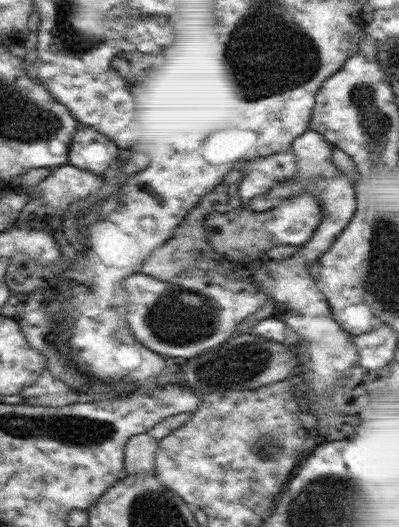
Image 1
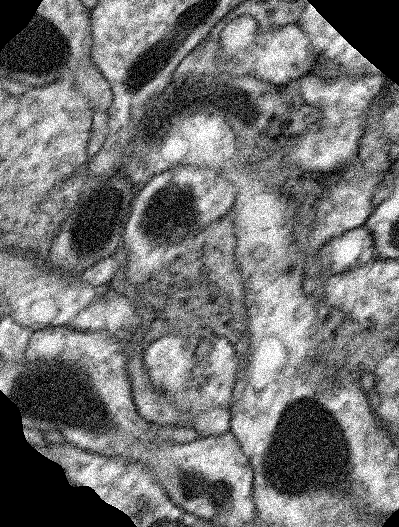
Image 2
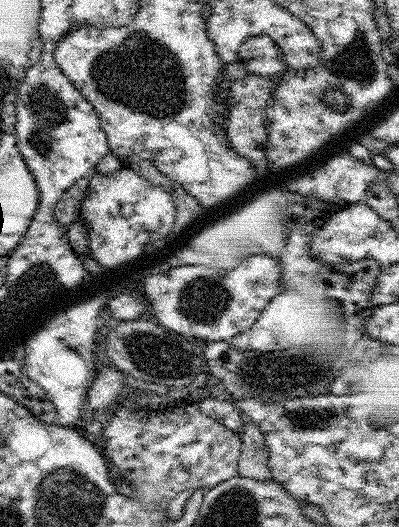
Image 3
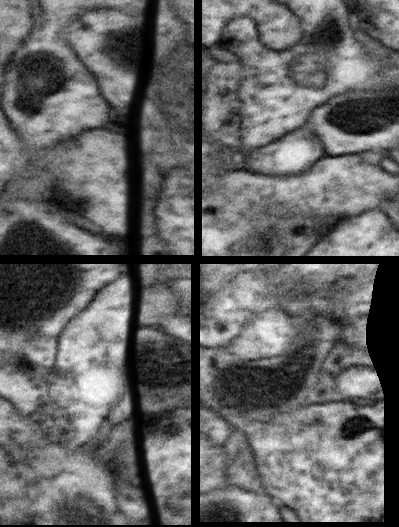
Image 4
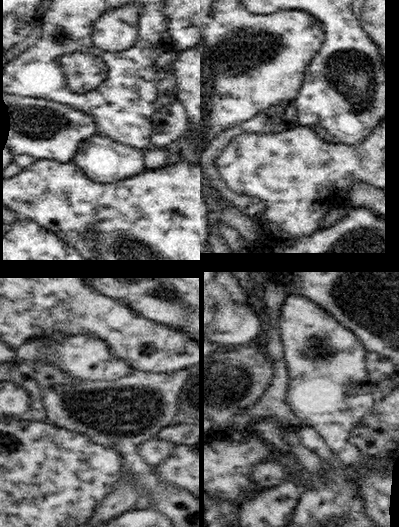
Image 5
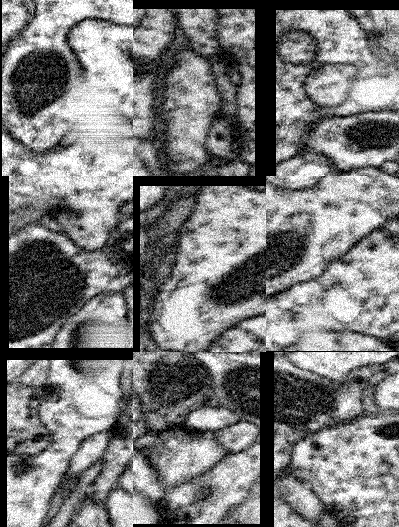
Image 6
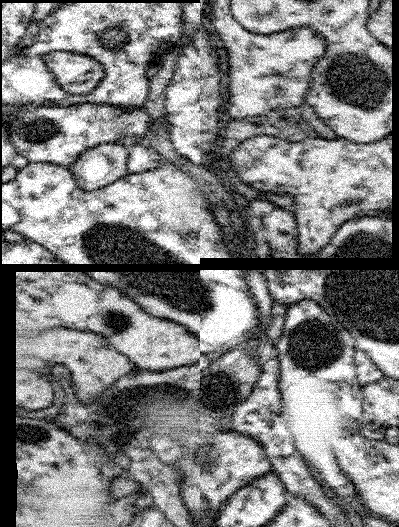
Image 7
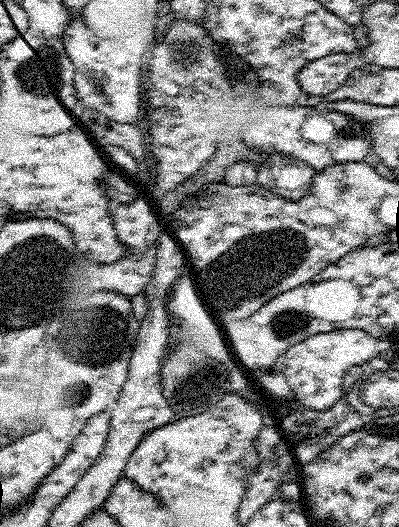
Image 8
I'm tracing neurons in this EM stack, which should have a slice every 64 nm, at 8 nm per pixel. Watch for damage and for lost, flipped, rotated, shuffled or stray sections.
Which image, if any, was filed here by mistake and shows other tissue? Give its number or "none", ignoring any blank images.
none

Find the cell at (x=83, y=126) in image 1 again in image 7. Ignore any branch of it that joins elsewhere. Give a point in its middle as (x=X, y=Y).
(x=100, y=166)

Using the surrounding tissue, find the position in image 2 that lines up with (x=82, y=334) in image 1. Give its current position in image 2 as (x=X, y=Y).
(x=220, y=127)

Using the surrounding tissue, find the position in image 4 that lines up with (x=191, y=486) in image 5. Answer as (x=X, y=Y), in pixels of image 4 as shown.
(x=178, y=476)

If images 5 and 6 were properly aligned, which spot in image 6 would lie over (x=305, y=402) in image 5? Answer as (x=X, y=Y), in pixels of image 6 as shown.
(x=101, y=408)

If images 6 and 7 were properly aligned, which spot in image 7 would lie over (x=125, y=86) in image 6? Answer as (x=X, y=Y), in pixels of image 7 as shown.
(x=266, y=89)

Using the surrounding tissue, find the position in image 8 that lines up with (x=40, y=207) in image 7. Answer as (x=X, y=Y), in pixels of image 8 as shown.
(x=349, y=206)

